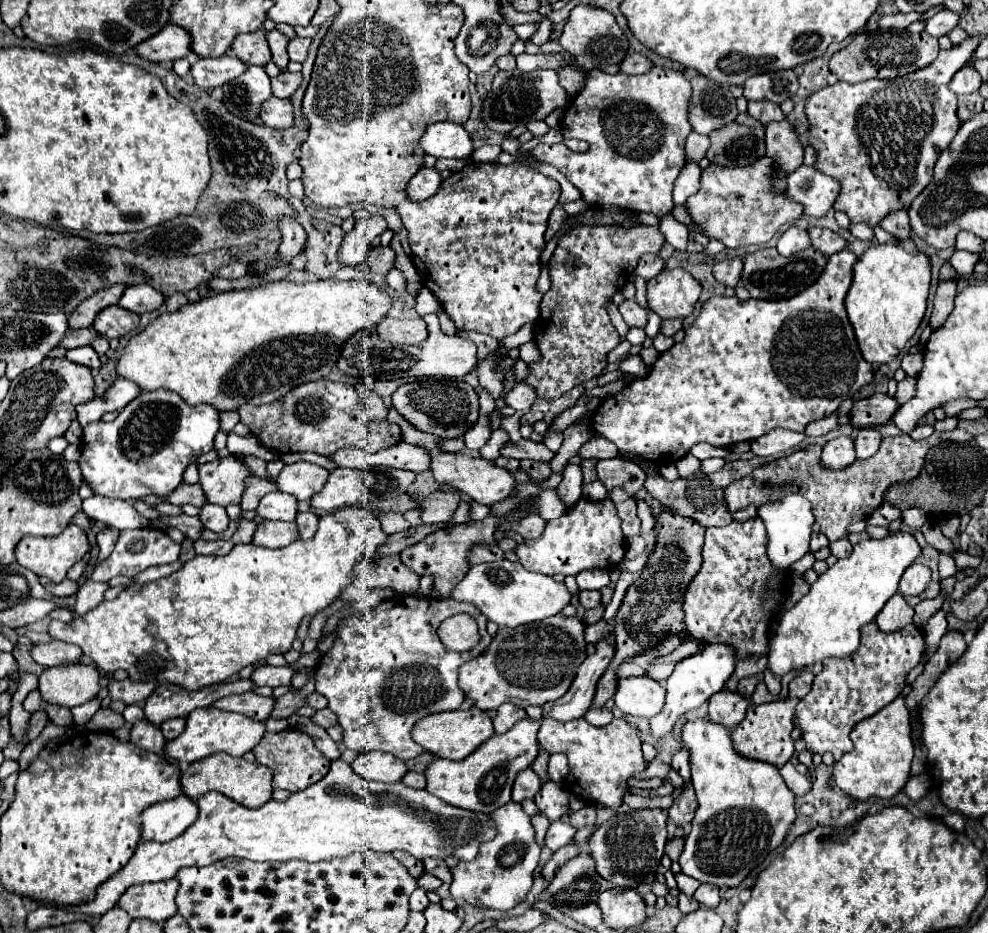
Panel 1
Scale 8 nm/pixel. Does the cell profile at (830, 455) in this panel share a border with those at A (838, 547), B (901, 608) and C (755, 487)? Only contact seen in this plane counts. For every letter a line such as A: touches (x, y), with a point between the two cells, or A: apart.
A: apart
B: apart
C: touches (822, 463)

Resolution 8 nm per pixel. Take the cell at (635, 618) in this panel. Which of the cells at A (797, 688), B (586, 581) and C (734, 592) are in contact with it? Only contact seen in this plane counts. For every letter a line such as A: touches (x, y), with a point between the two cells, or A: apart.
A: apart
B: apart
C: touches (690, 583)

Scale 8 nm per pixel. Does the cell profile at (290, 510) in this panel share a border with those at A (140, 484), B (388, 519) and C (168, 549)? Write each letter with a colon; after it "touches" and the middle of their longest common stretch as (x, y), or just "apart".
A: apart
B: apart
C: apart

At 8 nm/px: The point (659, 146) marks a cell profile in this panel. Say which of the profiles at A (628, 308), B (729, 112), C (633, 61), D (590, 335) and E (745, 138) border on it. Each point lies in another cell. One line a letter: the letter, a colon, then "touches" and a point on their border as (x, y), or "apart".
A: apart
B: touches (688, 105)
C: touches (636, 74)
D: touches (661, 233)
E: apart

